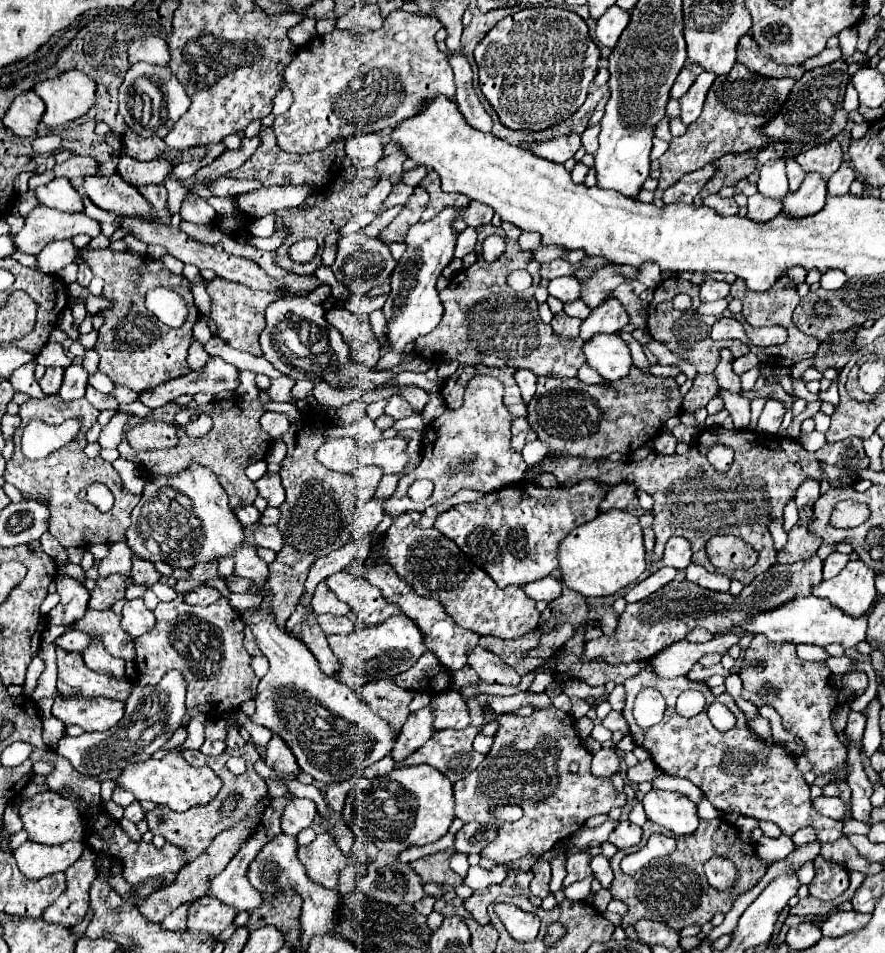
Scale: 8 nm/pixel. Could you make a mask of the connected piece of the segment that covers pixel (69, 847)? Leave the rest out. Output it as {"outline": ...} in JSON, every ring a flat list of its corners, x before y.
{"outline":[[27,840,23,846,13,850,19,870,29,880,39,880,57,872,65,872,71,864,79,860,81,852,83,846,77,840,69,840,57,846,45,846]]}

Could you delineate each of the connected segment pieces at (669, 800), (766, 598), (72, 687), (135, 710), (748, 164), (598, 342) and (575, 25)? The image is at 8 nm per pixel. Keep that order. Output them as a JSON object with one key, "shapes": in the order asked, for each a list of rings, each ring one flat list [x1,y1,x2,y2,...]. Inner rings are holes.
{"shapes":[[[651,790,643,798,643,806,651,822,673,830,675,834,691,834,699,824,697,806,677,792]],[[815,554,801,562,793,564,773,564,767,572,755,576,751,584,747,584,739,596,731,596,729,592,711,592,703,590,689,580,683,582,669,582,657,594,649,598,627,604,625,612,619,616,619,628,613,638,601,636,585,644,583,658,603,658,607,664,621,664,621,662,639,662,651,660,659,650,671,646,673,642,685,640,691,632,691,626,705,628,711,634,725,634,733,632,749,614,757,614,757,610,773,610,773,606,781,606,781,602,791,602,797,594,811,594,811,586,821,582,821,558]],[[57,648,57,668,57,690,63,696,81,694,87,698,105,696,113,700,125,700,131,692,129,680,115,680,111,676,89,670,81,658,81,652,67,652]],[[171,670,163,676,163,680,157,686,141,686,135,678,133,682,133,694,125,700,125,718,113,730,107,732,85,732,77,738,63,736,57,754,65,754,65,758,71,762,71,766,79,774,97,776,101,772,125,768,131,762,147,760,151,758,159,748,163,748,173,732,181,726,185,718,185,680,181,672]],[[749,150,745,154,725,154,725,158,719,158,715,164,715,174,707,180,703,190,695,196,695,204,701,204,701,200,709,194,719,192,723,186,733,186,737,180,747,178,755,170,755,154,759,150]],[[597,334,589,342,583,342,583,354,587,364,597,370,605,380,619,380,627,376,633,364,627,344,617,334]],[[525,8,507,16,497,22,475,48,481,92,501,122,511,130,545,130,569,118,585,102,589,84,597,74,599,56,599,48,589,38,587,24,575,12,563,8]]]}

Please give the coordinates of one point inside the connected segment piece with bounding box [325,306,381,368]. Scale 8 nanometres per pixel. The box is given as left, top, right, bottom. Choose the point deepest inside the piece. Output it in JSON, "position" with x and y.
{"position":[358,334]}

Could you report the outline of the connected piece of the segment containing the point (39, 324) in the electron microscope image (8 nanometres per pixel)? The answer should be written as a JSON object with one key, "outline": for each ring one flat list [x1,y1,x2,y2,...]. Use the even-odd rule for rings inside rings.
{"outline":[[7,258,7,260,5,260,5,270,9,270,9,272,15,276,15,282,9,286,9,294,11,294,13,290,23,290,23,292,27,292,27,294,33,298,33,302,37,304,37,322,35,322,35,328,33,328,33,332,31,332,29,336,21,338,21,340,17,342,17,346,23,348,25,352,39,354,41,348,47,344,47,338,49,338,49,334,53,332,59,314,61,314,61,312,65,310,65,306,67,306,67,298,69,298,69,296,67,296,67,288,65,288,65,284,63,284,57,276,43,274,43,272,37,270,37,268,27,268,27,266,19,264,19,262,13,260,13,258]]}

